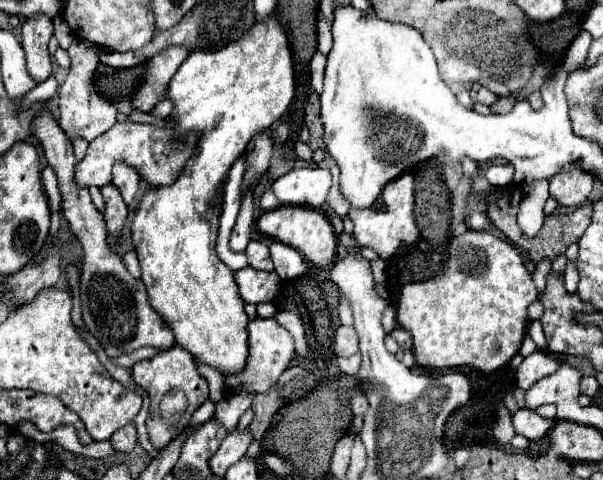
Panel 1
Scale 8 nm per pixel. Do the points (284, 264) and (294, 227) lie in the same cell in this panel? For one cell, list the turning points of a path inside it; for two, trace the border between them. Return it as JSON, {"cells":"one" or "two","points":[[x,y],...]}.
{"cells":"two","points":[[275,240],[288,244],[295,248],[295,250],[298,250],[301,256],[309,263],[311,272]]}

